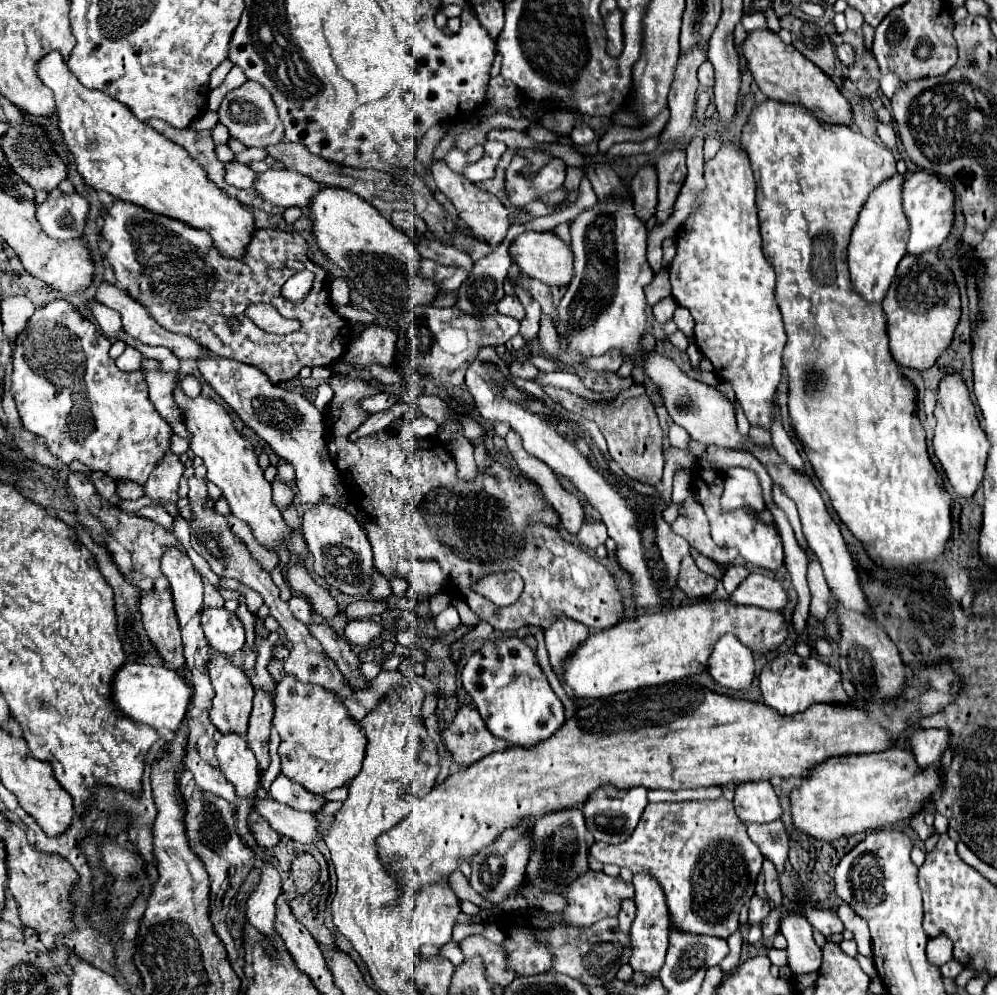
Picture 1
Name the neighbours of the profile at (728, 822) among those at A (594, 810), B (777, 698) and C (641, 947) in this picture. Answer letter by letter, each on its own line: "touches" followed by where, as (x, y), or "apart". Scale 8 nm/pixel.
A: touches (627, 837)
B: apart
C: touches (662, 889)

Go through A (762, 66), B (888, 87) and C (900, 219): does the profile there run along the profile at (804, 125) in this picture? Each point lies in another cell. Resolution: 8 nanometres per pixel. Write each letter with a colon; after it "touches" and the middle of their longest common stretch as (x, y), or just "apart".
A: touches (811, 112)
B: apart
C: touches (849, 241)

